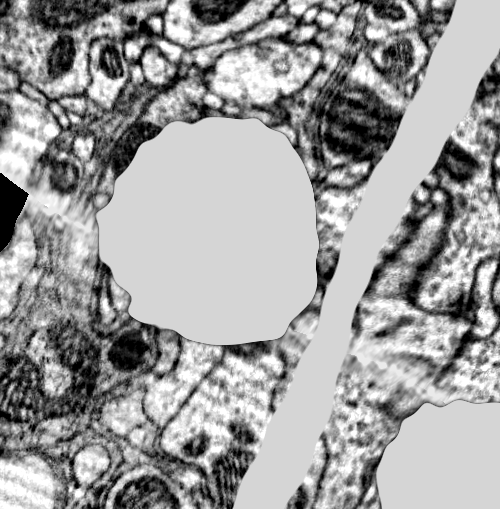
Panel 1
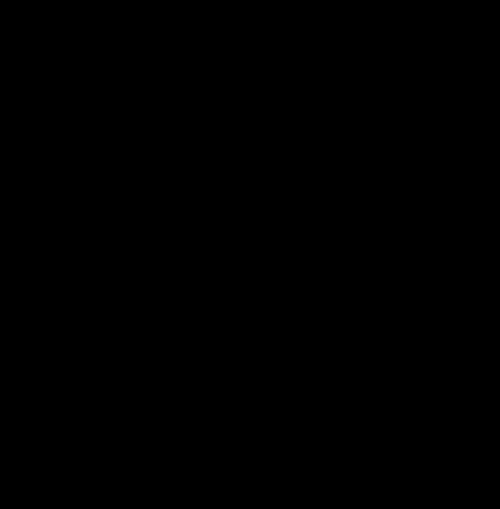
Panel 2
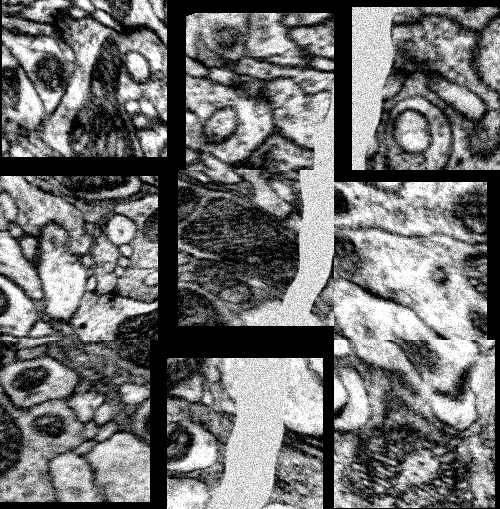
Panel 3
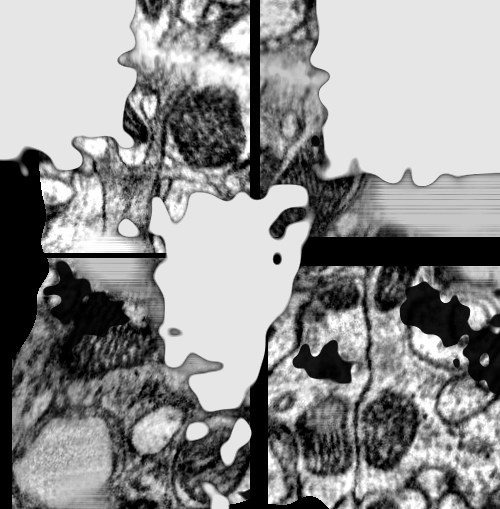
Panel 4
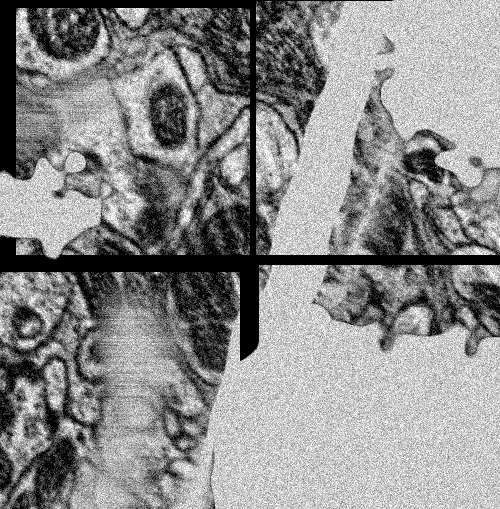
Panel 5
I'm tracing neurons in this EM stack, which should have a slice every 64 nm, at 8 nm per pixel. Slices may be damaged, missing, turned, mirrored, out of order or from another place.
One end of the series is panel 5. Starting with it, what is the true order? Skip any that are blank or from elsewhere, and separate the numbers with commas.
5, 4, 3, 1

